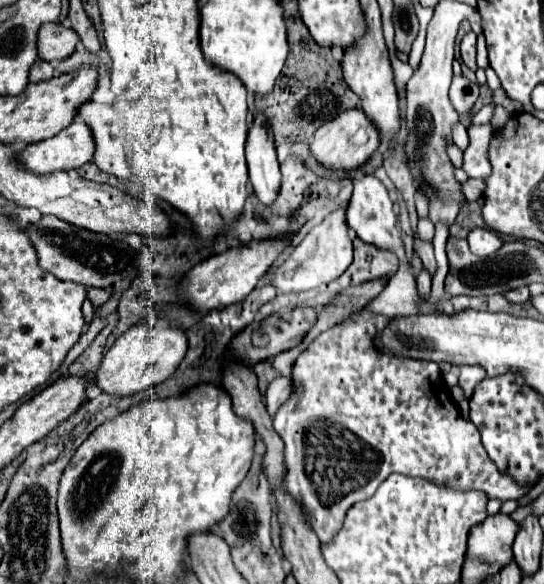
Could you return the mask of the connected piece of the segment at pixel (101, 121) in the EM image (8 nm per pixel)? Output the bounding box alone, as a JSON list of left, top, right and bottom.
[77,101,131,179]

